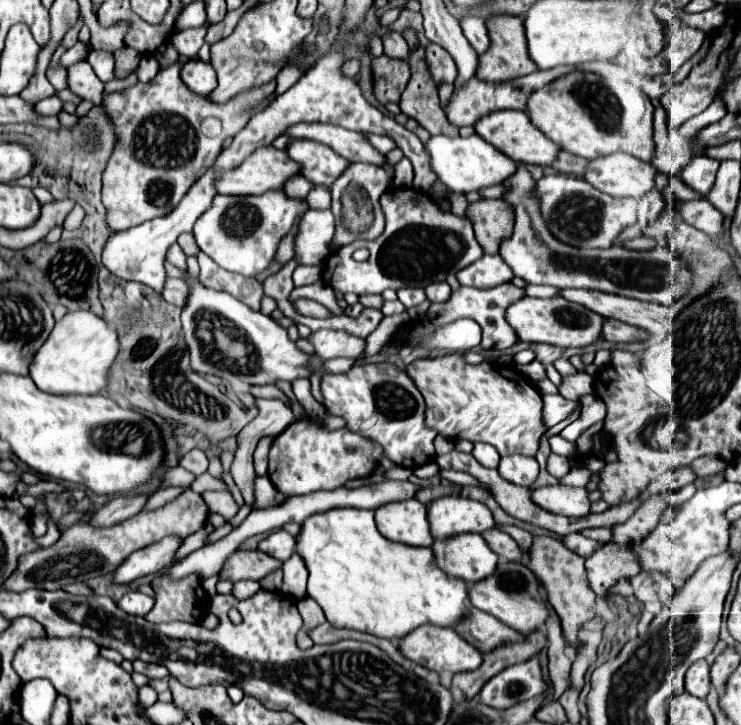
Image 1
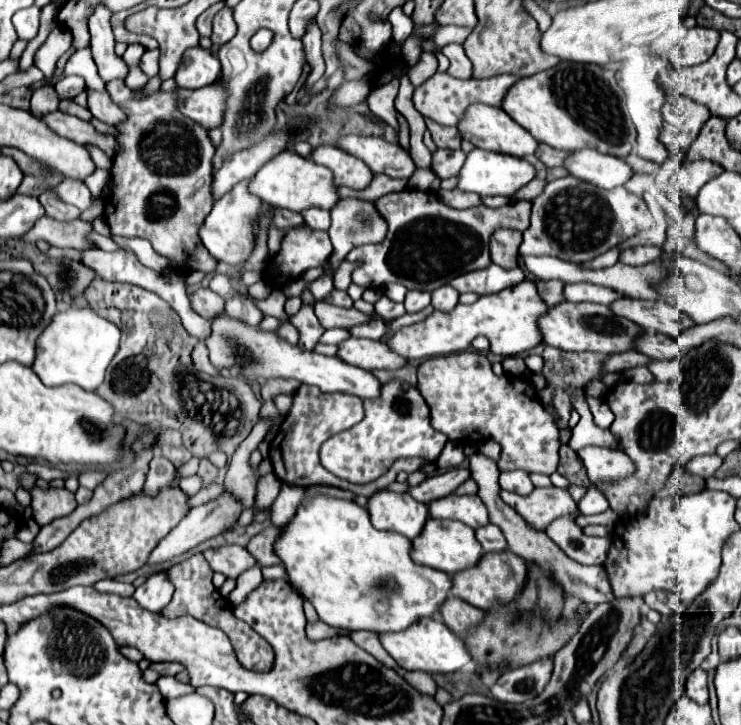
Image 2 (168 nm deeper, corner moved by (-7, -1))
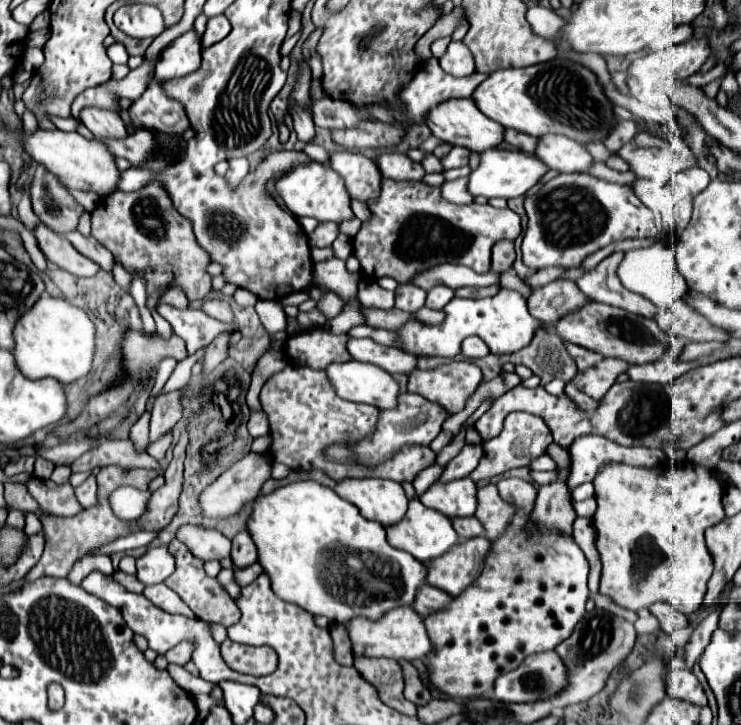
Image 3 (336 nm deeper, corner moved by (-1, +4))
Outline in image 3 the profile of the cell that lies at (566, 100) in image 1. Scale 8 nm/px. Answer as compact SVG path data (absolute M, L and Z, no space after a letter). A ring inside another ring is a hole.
M556 57L546 63L538 63L524 69L500 69L494 71L478 89L472 93L472 101L478 105L478 109L486 115L504 125L506 129L516 129L520 133L532 135L532 137L544 137L546 133L558 133L566 135L582 145L586 143L602 143L610 131L616 125L614 117L614 105L606 97L602 83L598 77L584 65L574 63L570 59Z

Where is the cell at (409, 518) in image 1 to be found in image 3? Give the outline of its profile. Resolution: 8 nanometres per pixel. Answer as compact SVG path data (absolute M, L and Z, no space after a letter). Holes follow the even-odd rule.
M291 471L285 479L268 479L268 481L262 485L260 495L268 495L268 493L272 493L272 491L278 489L278 487L302 480L318 481L318 483L322 483L322 485L334 489L342 499L354 503L366 519L378 521L378 523L382 523L384 527L396 525L398 521L402 521L402 517L404 517L406 511L408 511L408 497L406 497L402 485L396 483L396 481L390 481L390 479L344 479L344 481L336 482L330 479L326 473L322 473L322 471Z

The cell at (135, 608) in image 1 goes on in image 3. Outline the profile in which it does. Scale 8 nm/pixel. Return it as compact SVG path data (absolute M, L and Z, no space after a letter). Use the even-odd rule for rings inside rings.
M154 547L136 561L136 567L136 577L142 585L158 585L174 573L174 557L168 553L166 547Z

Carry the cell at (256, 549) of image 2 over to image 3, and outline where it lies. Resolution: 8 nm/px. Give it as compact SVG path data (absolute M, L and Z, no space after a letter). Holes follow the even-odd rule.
M240 531L234 539L232 539L232 561L238 569L244 569L252 563L256 563L258 555L258 549L250 537L248 531Z

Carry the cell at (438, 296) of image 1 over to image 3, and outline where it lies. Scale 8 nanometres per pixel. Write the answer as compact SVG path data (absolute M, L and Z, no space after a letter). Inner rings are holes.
M434 287L428 291L426 297L426 307L430 309L444 309L444 305L454 297L454 291L450 287Z

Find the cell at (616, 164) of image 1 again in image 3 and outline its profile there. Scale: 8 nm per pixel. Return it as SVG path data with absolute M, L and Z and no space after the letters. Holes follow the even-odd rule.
M564 135L540 137L536 157L560 173L586 173L594 163L584 145Z

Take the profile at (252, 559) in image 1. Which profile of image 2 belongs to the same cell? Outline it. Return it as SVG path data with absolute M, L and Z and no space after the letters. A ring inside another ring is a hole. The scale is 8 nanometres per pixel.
M238 544L208 548L202 554L214 572L222 572L228 578L238 578L244 570L256 566L256 560L248 554L248 550Z

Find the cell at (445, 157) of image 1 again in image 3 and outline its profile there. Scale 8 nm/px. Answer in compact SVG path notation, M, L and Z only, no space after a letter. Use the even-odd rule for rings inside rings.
M488 149L488 151L482 151L480 153L480 163L478 167L470 173L468 177L468 191L478 197L478 195L484 195L484 197L504 197L504 199L510 199L510 197L520 197L524 195L530 187L534 187L540 177L548 171L548 167L538 161L536 157L532 155L526 155L522 151L508 151L508 149Z

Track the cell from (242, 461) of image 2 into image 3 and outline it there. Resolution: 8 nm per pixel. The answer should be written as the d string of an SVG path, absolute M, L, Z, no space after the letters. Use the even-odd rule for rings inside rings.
M269 350L257 362L252 372L250 391L248 391L248 407L250 411L262 411L260 405L260 389L275 373L282 371L287 365L283 353Z

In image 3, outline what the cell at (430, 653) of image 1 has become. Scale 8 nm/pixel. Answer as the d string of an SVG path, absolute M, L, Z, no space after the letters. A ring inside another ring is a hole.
M398 607L388 611L378 621L368 621L364 617L356 617L348 623L354 655L366 655L366 657L388 657L388 659L426 659L430 651L434 651L434 645L426 633L426 625L422 625L422 617L412 607Z

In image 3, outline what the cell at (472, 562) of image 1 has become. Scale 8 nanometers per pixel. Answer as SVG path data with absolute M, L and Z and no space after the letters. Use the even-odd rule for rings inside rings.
M414 495L414 499L410 501L410 507L408 507L406 517L398 525L386 527L386 531L388 531L388 541L390 541L392 547L410 553L412 557L416 557L422 563L432 561L432 559L444 555L446 551L450 551L454 545L460 543L458 533L452 527L452 519L446 517L446 515L442 515L442 513L438 513L438 511L434 511L434 509L424 507L420 503L418 495Z

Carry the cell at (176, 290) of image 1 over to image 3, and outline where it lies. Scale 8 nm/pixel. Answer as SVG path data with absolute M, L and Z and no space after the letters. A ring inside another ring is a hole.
M204 299L202 301L202 311L218 321L234 321L234 313L230 309L230 305L224 299Z

